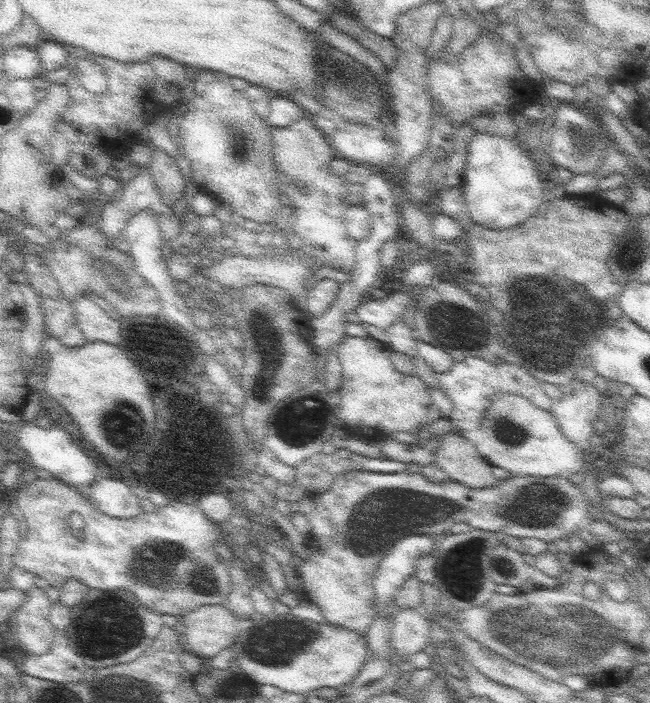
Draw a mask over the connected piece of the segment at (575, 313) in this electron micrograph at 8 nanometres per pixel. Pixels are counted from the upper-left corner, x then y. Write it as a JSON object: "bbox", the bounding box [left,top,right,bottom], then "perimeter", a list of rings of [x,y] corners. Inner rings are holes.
{"bbox":[467,194,629,390],"perimeter":[[[595,194],[595,204],[591,198],[579,198],[579,202],[573,198],[547,198],[547,204],[539,214],[533,214],[527,222],[521,222],[509,230],[491,230],[479,224],[471,226],[467,236],[471,246],[469,270],[473,272],[473,282],[489,292],[487,302],[491,302],[493,308],[503,314],[497,330],[511,352],[507,364],[523,366],[537,380],[565,390],[571,380],[591,362],[589,346],[611,326],[611,322],[623,316],[619,304],[623,286],[613,280],[613,274],[607,270],[607,262],[609,250],[627,232],[627,226],[629,220],[621,206],[605,206],[605,200],[601,200],[599,194]]]}

